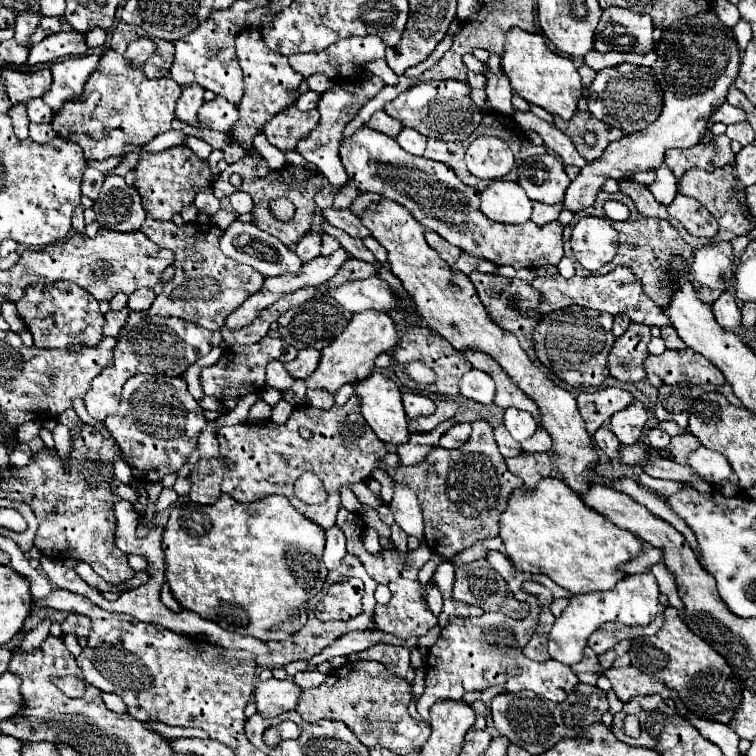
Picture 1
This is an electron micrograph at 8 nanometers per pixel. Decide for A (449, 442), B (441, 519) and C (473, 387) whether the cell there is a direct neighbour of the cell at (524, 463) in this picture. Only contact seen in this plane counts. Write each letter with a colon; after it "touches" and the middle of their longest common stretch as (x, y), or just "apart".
A: apart
B: touches (512, 472)
C: apart

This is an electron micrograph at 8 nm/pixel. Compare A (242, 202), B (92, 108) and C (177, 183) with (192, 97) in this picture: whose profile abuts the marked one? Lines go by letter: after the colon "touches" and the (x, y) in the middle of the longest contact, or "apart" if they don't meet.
A: apart
B: touches (177, 101)
C: apart

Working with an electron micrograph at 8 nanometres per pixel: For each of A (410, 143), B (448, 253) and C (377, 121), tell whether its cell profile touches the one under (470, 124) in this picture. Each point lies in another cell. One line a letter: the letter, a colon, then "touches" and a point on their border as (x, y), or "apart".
A: touches (416, 129)
B: apart
C: touches (393, 117)

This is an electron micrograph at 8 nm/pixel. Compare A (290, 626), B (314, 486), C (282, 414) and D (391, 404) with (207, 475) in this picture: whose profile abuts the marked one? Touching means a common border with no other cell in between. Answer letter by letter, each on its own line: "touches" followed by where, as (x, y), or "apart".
A: touches (261, 499)
B: touches (321, 482)
C: touches (285, 421)
D: touches (369, 424)

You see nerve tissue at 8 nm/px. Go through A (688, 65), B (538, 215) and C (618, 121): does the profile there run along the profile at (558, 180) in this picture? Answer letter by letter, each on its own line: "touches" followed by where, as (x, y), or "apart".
A: touches (565, 192)
B: touches (547, 203)
C: apart

